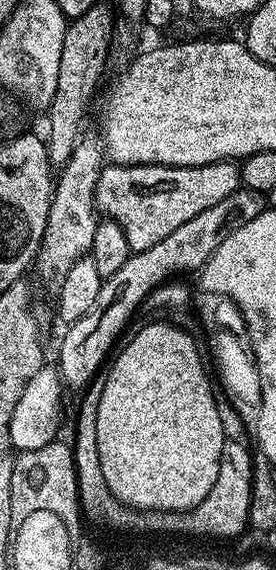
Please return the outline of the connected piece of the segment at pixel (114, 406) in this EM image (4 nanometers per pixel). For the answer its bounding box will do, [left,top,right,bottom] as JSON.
[96,320,226,510]

